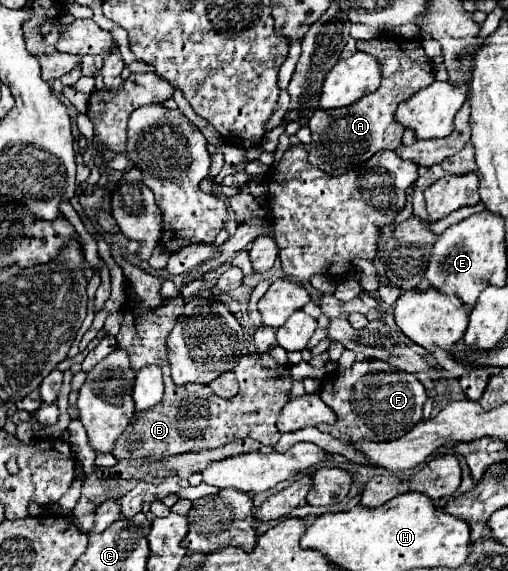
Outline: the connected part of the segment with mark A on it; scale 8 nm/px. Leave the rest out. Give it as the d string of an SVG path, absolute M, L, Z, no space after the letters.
M372 39L372 41L358 41L356 43L360 51L374 55L382 65L382 85L378 91L362 97L360 101L348 105L346 109L330 109L322 111L318 109L308 127L312 131L312 143L306 147L308 161L326 171L326 175L344 175L352 165L360 165L368 161L374 153L382 149L398 149L402 141L402 127L394 123L394 111L396 107L410 99L420 89L432 85L434 81L434 69L432 61L424 53L424 49L418 45L414 49L400 49L398 41L388 39Z

